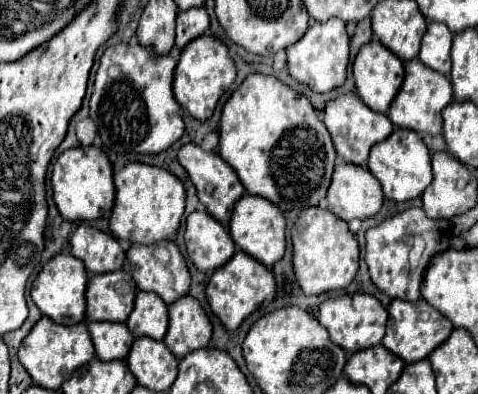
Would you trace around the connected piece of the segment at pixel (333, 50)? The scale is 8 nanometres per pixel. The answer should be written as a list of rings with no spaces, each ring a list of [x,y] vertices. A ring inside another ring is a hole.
[[[332,18],[328,22],[314,22],[300,42],[286,48],[288,54],[288,72],[294,80],[308,86],[312,92],[330,92],[344,84],[348,56],[350,56],[350,38],[346,34],[344,22]]]

